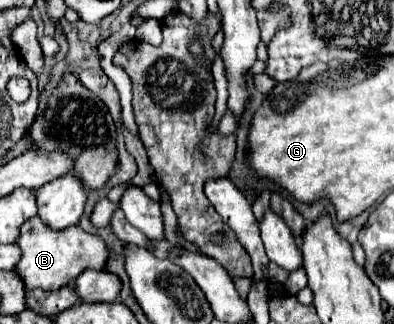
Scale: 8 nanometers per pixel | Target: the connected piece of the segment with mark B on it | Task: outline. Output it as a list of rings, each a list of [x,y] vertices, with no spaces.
[[[34,216],[32,220],[24,222],[24,228],[20,230],[18,246],[22,248],[22,260],[16,266],[16,272],[22,276],[28,290],[42,288],[42,290],[58,290],[66,284],[72,284],[76,276],[80,276],[82,270],[104,270],[110,250],[106,242],[90,232],[84,232],[78,224],[54,230],[48,224],[40,220],[40,216]]]

